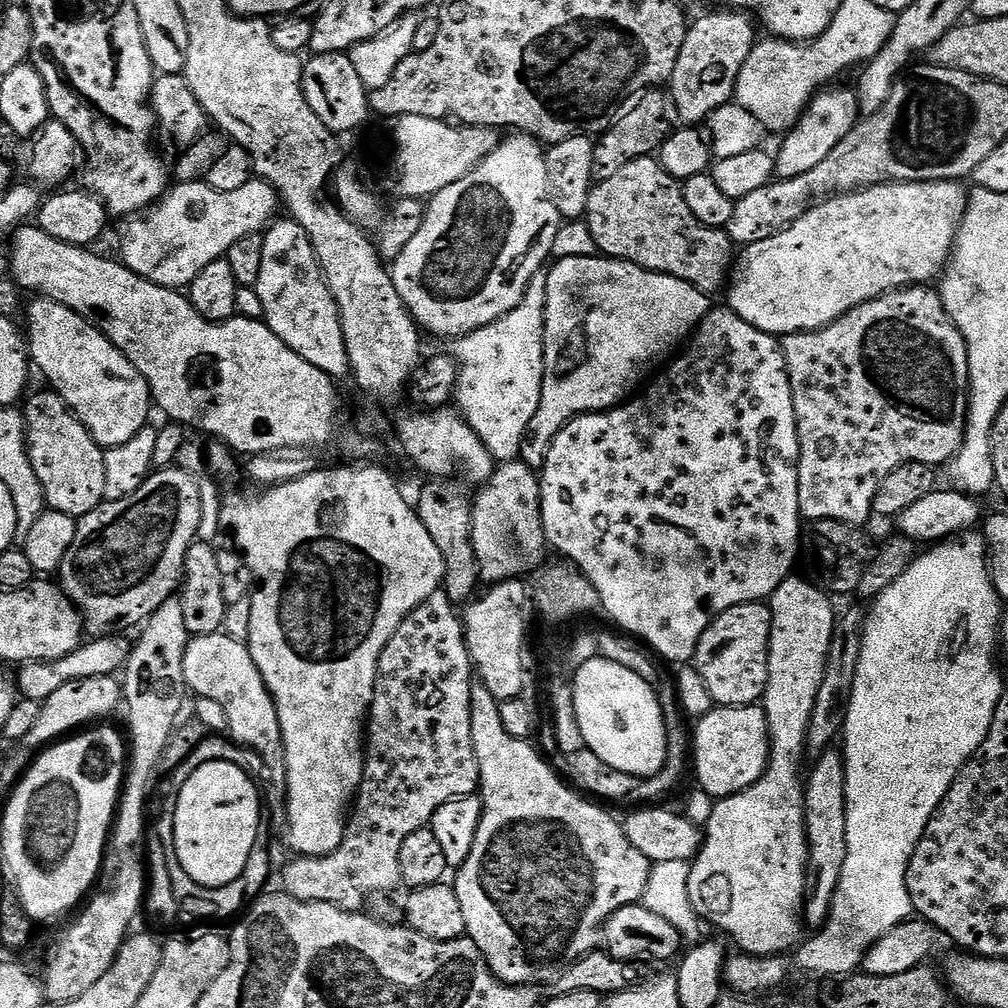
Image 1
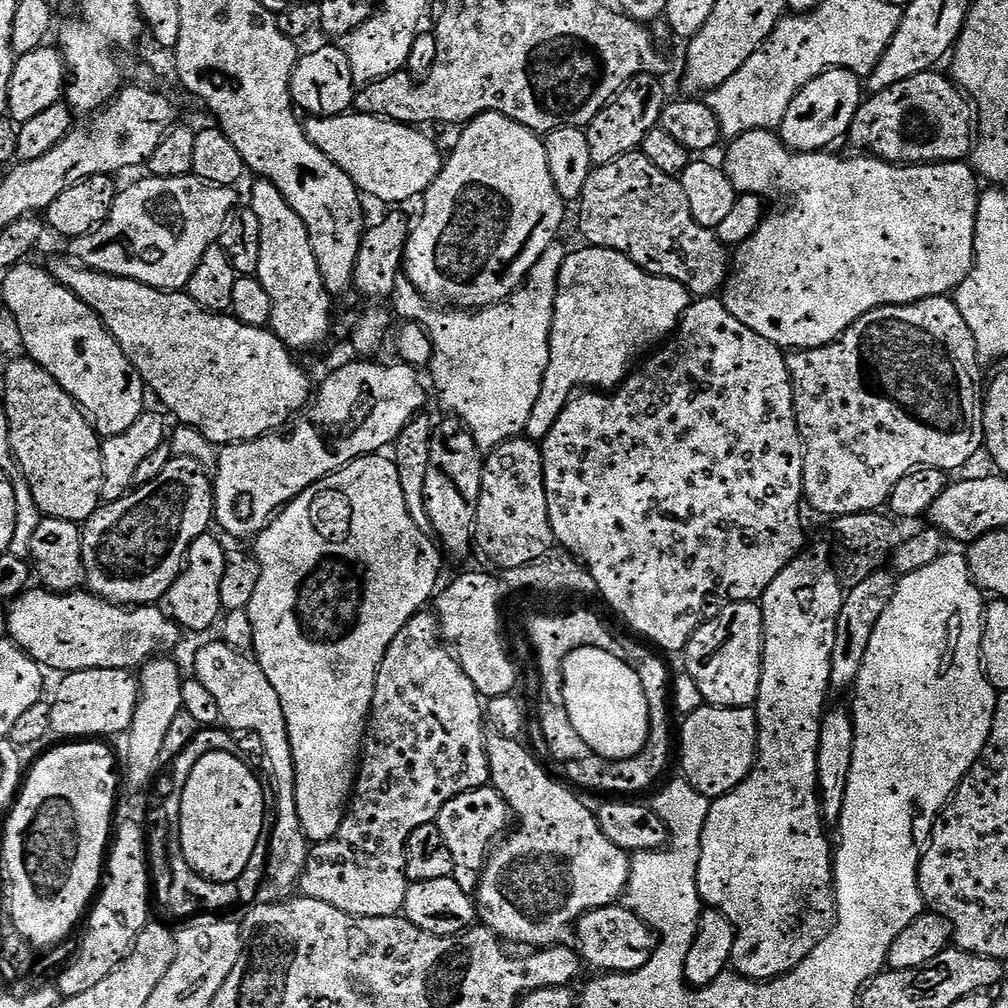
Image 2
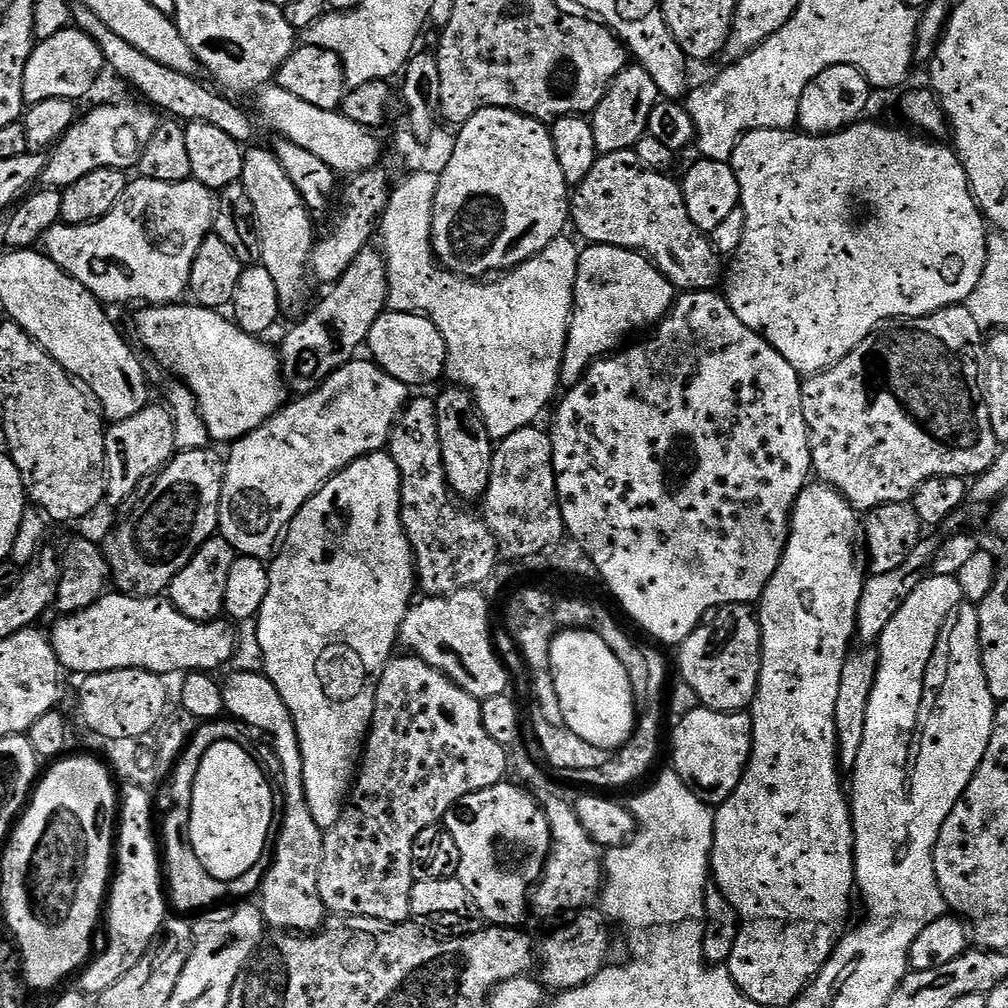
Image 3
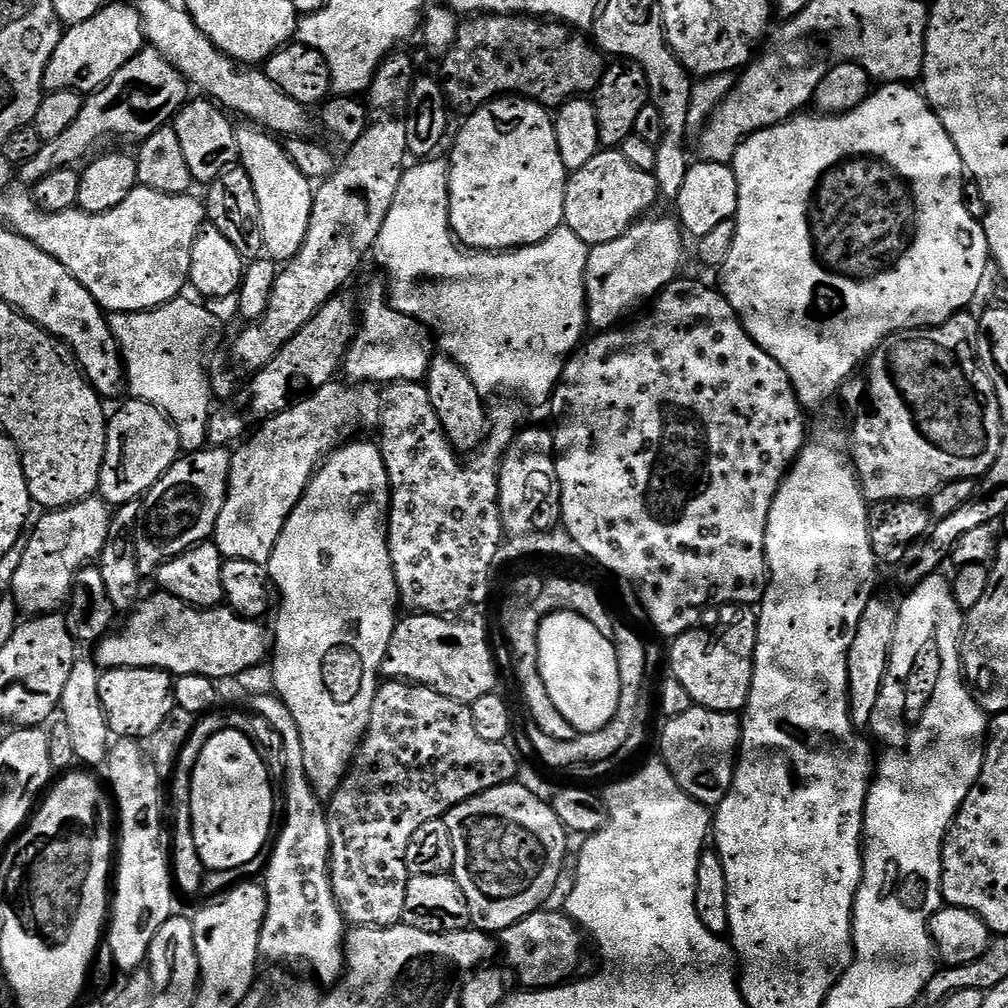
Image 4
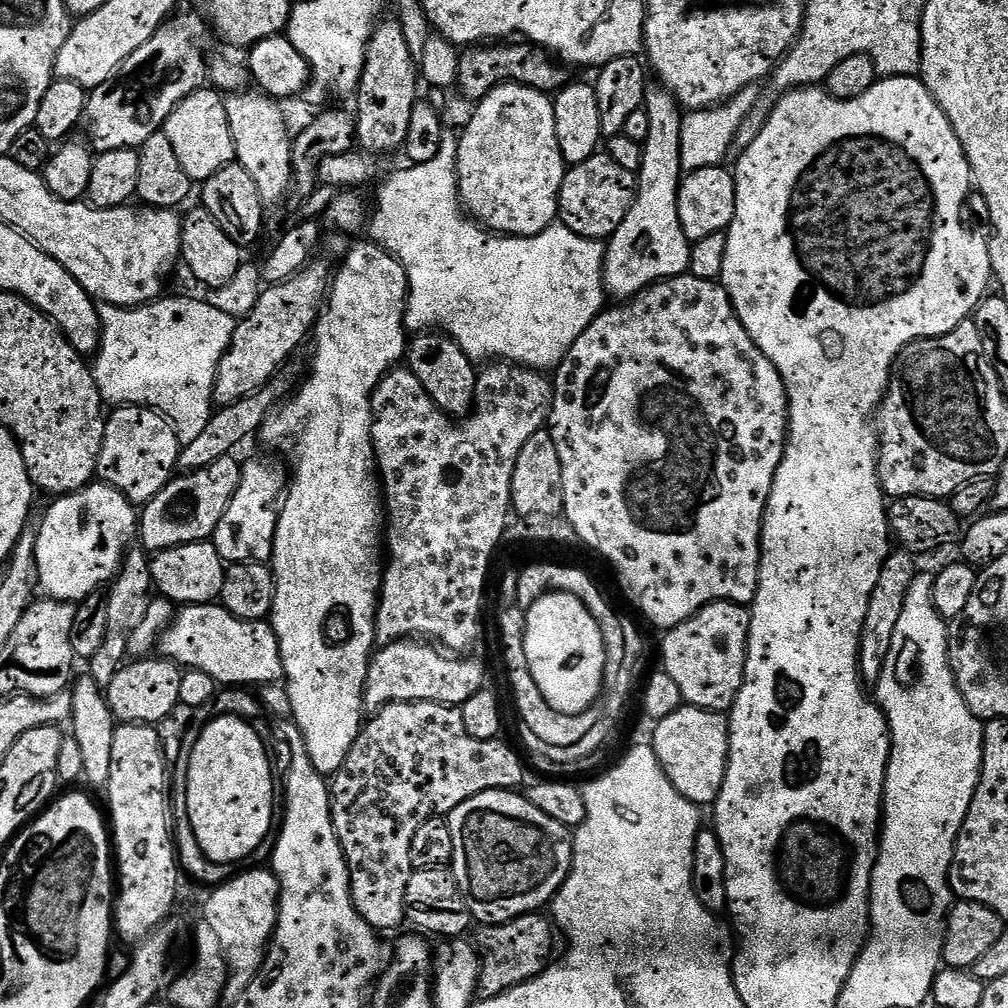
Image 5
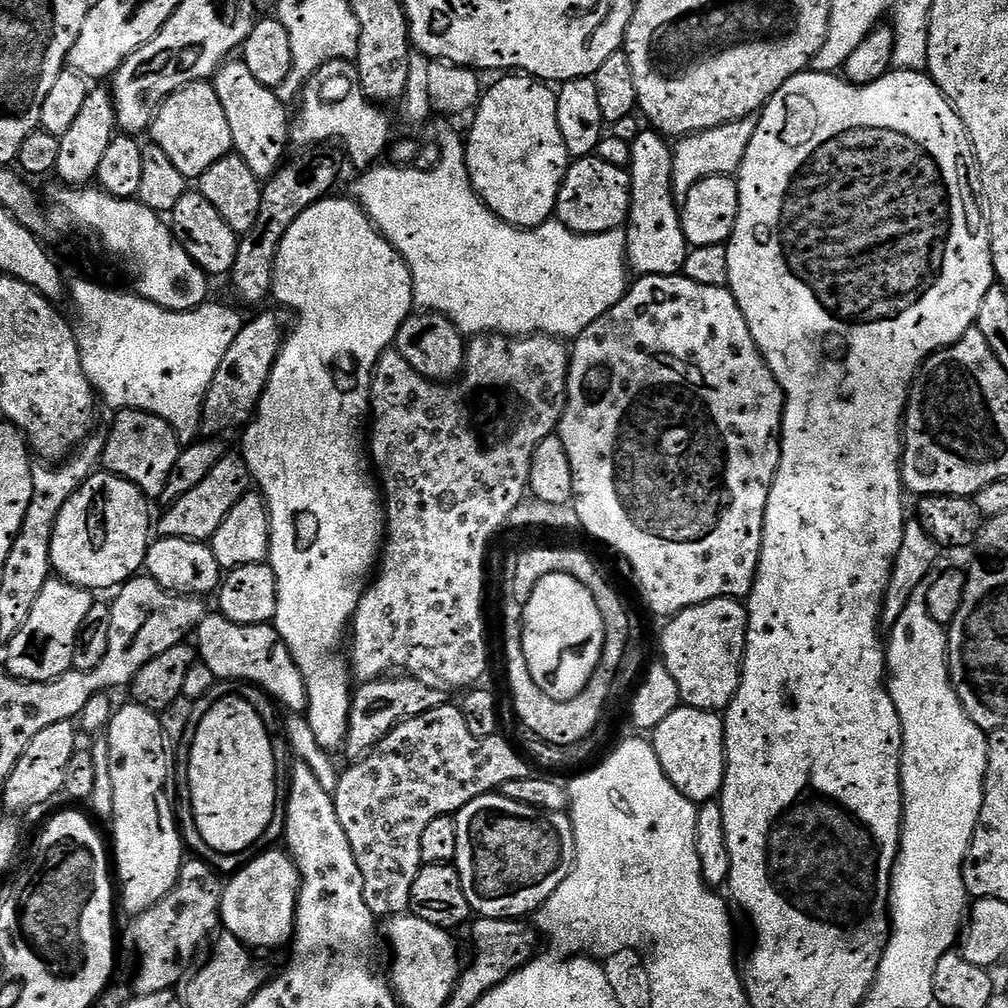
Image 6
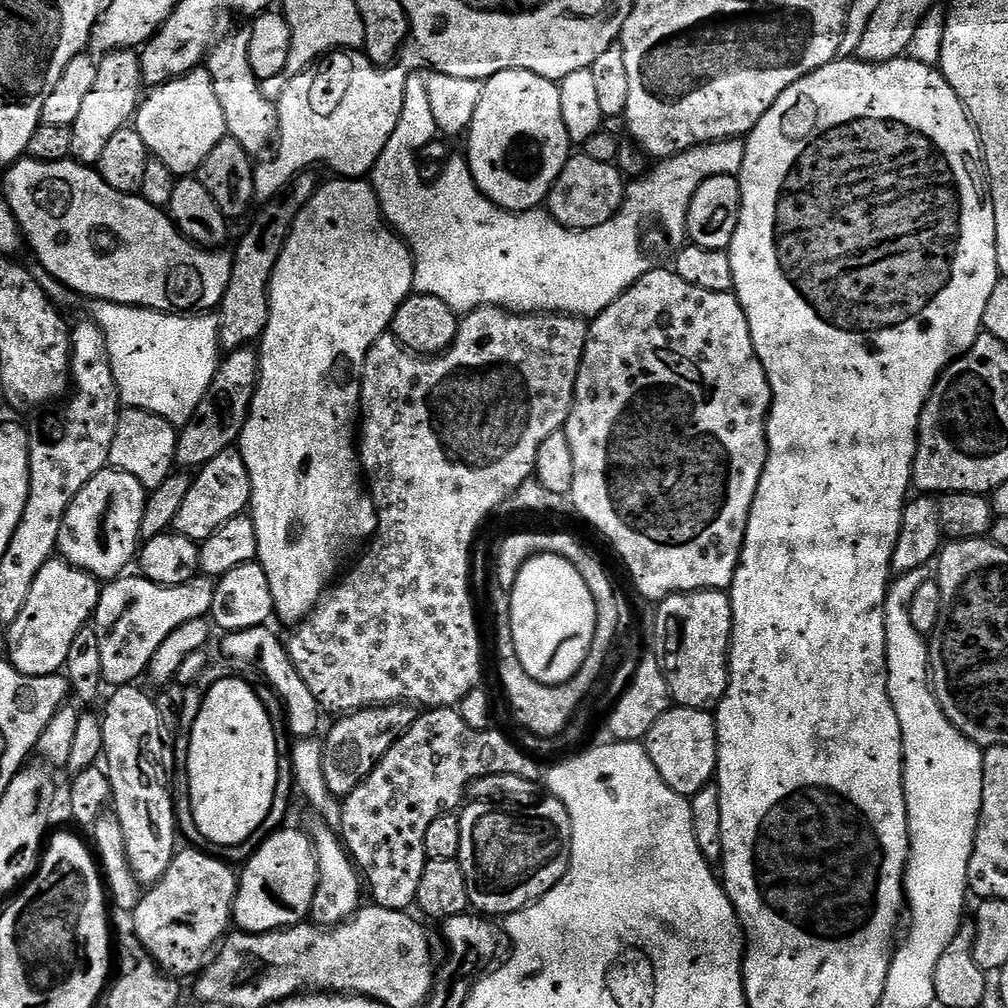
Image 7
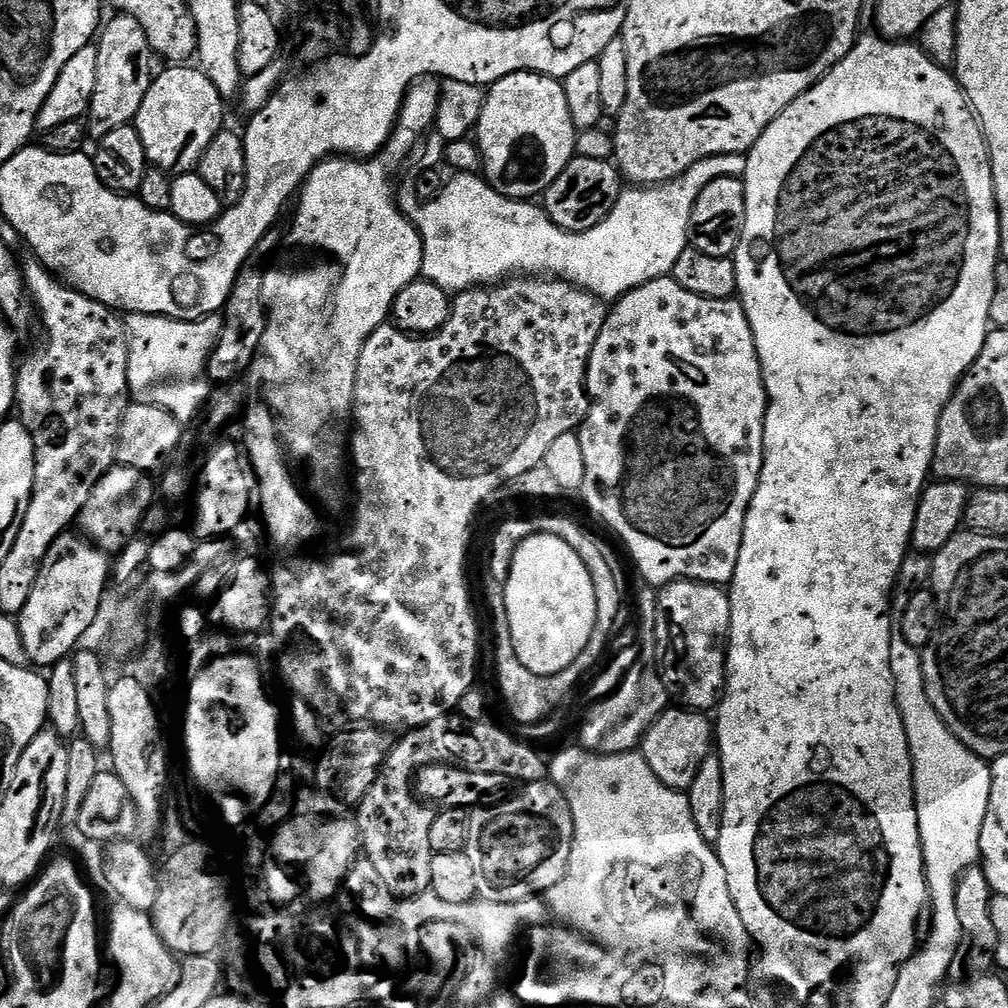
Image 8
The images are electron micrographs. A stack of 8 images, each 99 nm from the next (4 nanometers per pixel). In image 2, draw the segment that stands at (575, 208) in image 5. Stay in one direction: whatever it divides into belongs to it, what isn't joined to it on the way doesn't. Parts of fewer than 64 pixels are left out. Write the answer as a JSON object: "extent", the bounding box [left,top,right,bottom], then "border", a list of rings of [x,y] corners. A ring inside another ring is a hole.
{"extent":[578,150,730,298],"border":[[[637,150],[626,154],[622,158],[618,158],[613,164],[601,164],[593,167],[592,173],[586,178],[586,186],[583,194],[580,195],[578,207],[580,207],[580,232],[588,239],[585,241],[591,247],[618,250],[622,254],[626,254],[626,258],[630,258],[630,262],[634,262],[652,276],[665,276],[674,282],[682,282],[682,286],[686,286],[696,298],[712,298],[723,289],[730,271],[729,249],[719,240],[713,229],[702,227],[694,218],[694,214],[690,214],[690,202],[686,202],[686,190],[682,190],[679,179],[670,174],[662,174],[662,170],[658,170],[658,166],[654,166],[654,162],[650,162],[650,158],[646,158],[643,151]]]}

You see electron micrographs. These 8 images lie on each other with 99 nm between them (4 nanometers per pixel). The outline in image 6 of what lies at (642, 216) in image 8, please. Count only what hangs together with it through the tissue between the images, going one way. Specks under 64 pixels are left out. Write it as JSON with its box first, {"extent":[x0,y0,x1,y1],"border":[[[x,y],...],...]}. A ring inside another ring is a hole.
{"extent":[351,114,759,338],"border":[[[753,114],[677,139],[672,148],[672,195],[677,198],[687,196],[689,190],[706,176],[735,177],[746,158],[750,138],[754,138],[759,121],[759,115]],[[444,124],[437,130],[435,139],[441,148],[441,160],[429,172],[423,172],[413,166],[399,167],[373,166],[363,173],[361,180],[356,180],[352,184],[351,199],[359,202],[364,208],[364,213],[368,215],[372,224],[376,227],[381,236],[387,238],[398,250],[398,254],[408,263],[408,269],[412,275],[412,299],[415,307],[420,310],[437,312],[446,317],[458,331],[465,334],[499,334],[502,336],[535,336],[543,334],[546,336],[558,336],[561,338],[575,338],[580,336],[606,310],[610,310],[617,302],[623,298],[624,293],[630,287],[630,269],[628,267],[628,241],[625,233],[620,228],[615,228],[609,232],[600,232],[597,236],[582,236],[579,232],[571,232],[566,225],[559,222],[549,222],[539,224],[536,228],[516,228],[512,224],[507,224],[502,218],[498,218],[490,209],[480,201],[480,195],[472,189],[472,183],[468,177],[468,163],[466,162],[466,140],[451,128]]]}

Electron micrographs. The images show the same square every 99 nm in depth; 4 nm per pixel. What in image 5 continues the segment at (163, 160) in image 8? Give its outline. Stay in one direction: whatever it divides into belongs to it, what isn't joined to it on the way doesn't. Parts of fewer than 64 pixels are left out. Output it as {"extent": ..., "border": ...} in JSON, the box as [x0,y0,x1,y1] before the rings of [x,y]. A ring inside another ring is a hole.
{"extent":[162,86,235,182],"border":[[[211,86],[200,88],[172,111],[162,129],[178,153],[186,174],[190,174],[194,182],[210,179],[218,174],[218,170],[235,161],[234,138],[230,134],[230,118],[224,101],[225,97],[217,89]]]}

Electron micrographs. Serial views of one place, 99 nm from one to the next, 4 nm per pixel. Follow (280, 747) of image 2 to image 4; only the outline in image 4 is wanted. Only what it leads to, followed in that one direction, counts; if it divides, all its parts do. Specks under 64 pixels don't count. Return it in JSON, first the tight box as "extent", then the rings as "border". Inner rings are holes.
{"extent":[250,694,346,986],"border":[[[275,694],[253,695],[250,702],[253,710],[284,739],[284,776],[288,779],[288,817],[284,820],[284,829],[281,830],[280,837],[278,837],[279,832],[275,837],[274,847],[271,849],[272,857],[268,860],[268,873],[262,877],[264,893],[268,901],[260,931],[260,955],[265,961],[289,960],[292,964],[301,964],[317,976],[315,979],[321,985],[332,986],[346,971],[346,921],[332,889],[330,834],[326,808],[321,797],[317,796],[306,778],[306,766],[302,762],[302,738],[298,734],[298,726],[290,710]]]}

